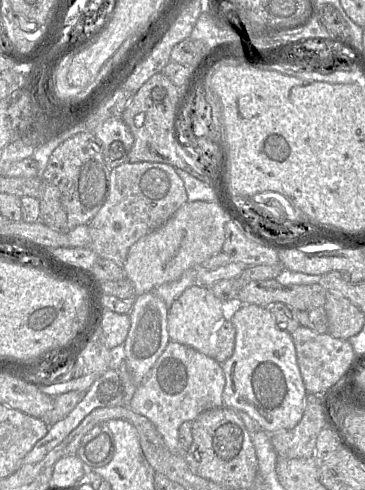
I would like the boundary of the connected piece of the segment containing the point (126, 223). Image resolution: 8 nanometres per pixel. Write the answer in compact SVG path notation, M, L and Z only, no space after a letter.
M126 161L110 170L108 196L87 223L90 245L85 247L90 247L98 257L112 260L124 267L130 246L162 226L187 201L184 183L173 166Z

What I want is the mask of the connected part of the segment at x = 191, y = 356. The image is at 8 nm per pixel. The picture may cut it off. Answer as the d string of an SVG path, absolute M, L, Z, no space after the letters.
M169 341L164 352L156 360L143 381L137 386L130 401L130 408L150 420L172 453L180 453L178 431L185 421L193 421L204 411L220 408L224 405L222 394L225 387L225 377L222 364L190 346Z

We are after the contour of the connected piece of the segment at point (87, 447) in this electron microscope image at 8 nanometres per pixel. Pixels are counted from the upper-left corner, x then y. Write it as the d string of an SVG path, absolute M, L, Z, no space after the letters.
M107 422L96 424L83 438L78 457L89 468L107 465L115 452L115 441Z

